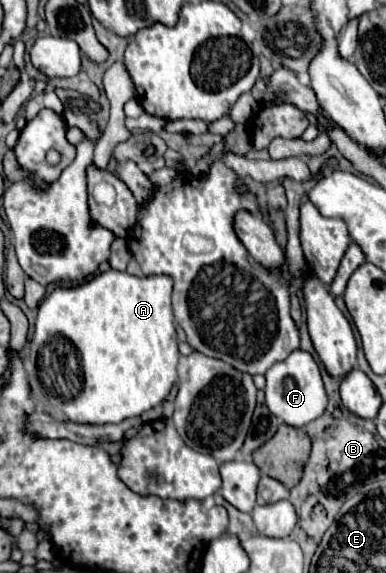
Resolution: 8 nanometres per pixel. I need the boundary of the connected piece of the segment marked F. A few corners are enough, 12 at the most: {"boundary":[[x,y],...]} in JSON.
{"boundary":[[302,349],[268,369],[266,405],[306,427],[328,395],[314,357]]}

